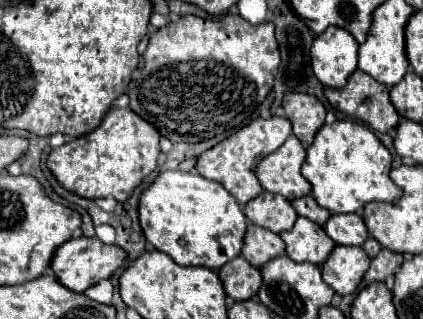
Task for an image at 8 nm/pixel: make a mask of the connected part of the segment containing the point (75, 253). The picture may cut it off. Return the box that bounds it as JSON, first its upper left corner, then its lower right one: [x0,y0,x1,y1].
[52,237,128,293]

